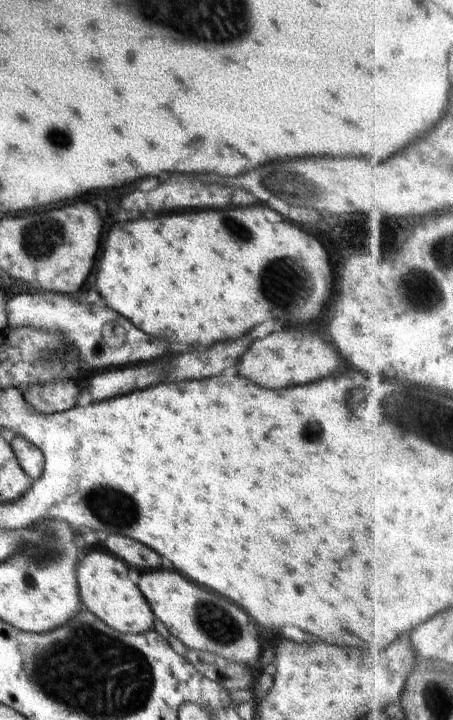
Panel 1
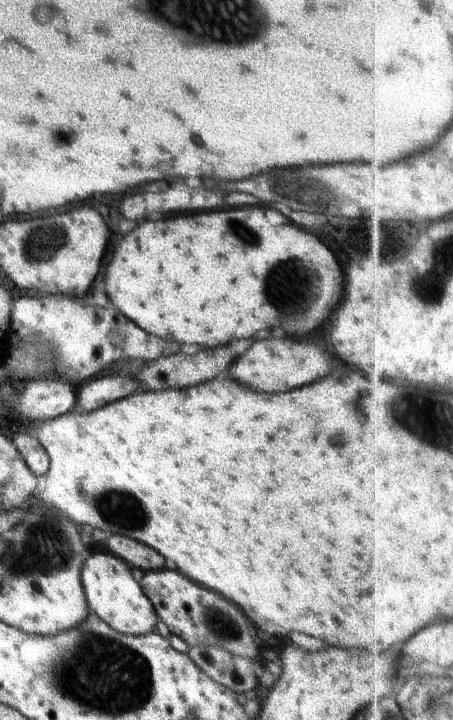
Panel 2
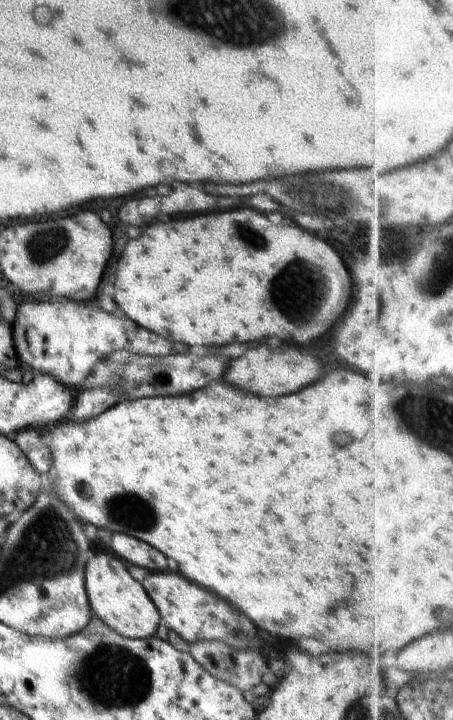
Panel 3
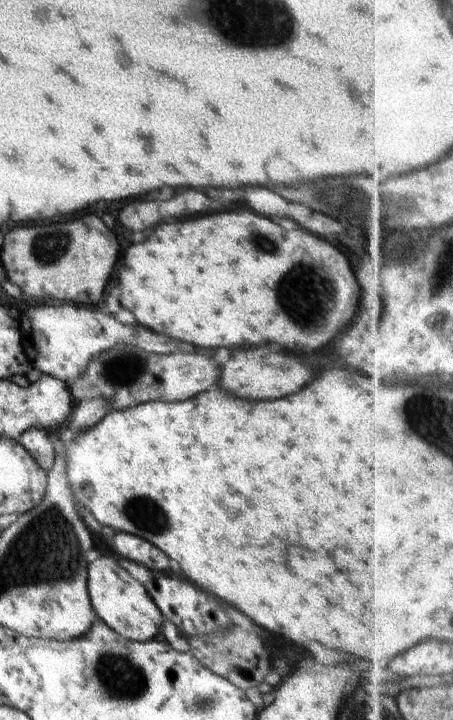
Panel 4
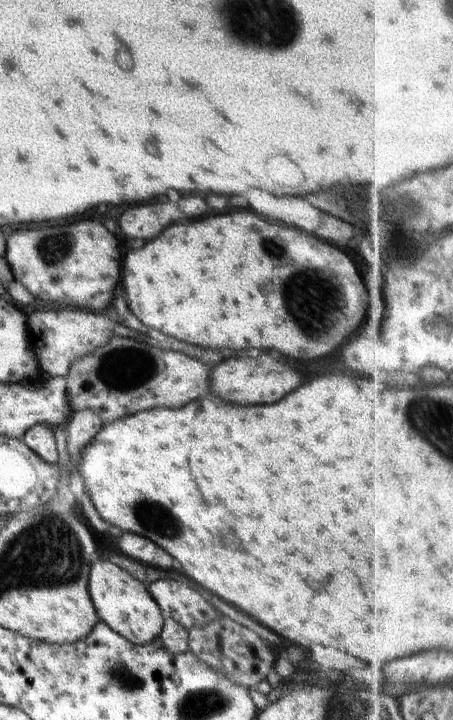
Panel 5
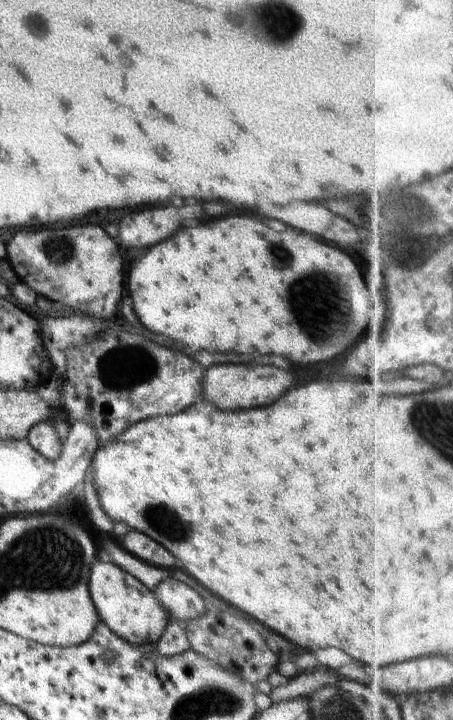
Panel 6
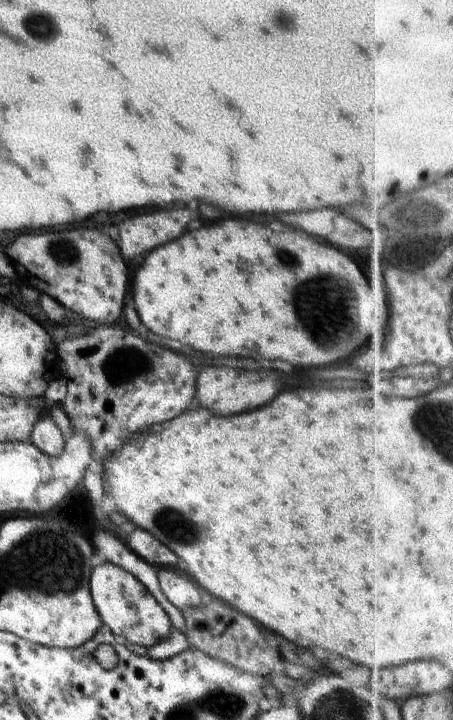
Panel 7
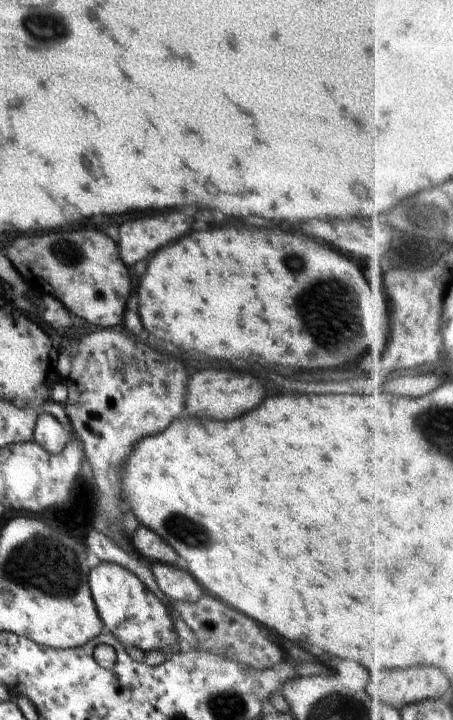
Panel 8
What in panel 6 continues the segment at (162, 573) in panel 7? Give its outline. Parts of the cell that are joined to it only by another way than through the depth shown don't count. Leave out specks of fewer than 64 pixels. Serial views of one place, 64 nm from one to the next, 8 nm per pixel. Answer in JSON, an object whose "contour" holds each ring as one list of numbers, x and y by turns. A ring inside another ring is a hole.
{"contour":[[173,576,159,582,154,594,164,610,178,622,183,622,183,626,207,611,206,600,194,588]]}

